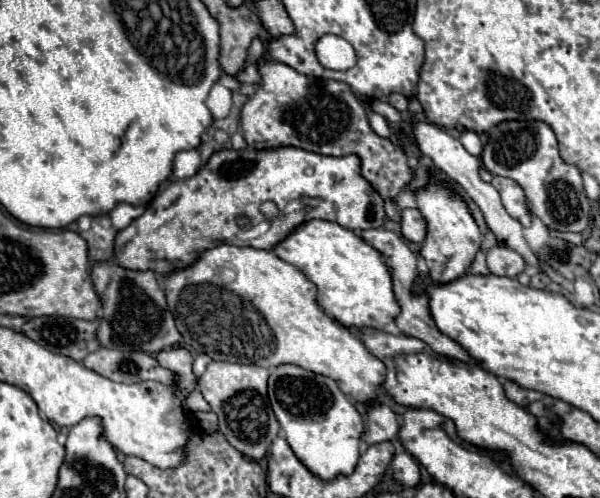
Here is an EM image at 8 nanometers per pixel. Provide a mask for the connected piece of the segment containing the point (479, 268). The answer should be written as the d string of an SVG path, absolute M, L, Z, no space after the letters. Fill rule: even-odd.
M478 252L474 262L470 264L468 268L470 274L488 274L488 266L486 266L486 254L484 252Z

